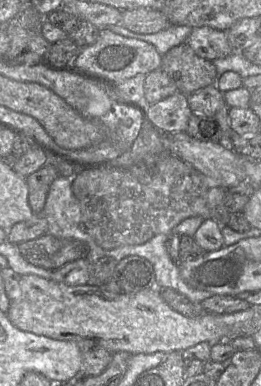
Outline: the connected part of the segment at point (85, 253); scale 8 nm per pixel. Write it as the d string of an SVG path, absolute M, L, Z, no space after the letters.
M49 233L20 243L17 247L27 262L47 270L55 271L78 259L91 260L91 253L85 242L60 239Z

